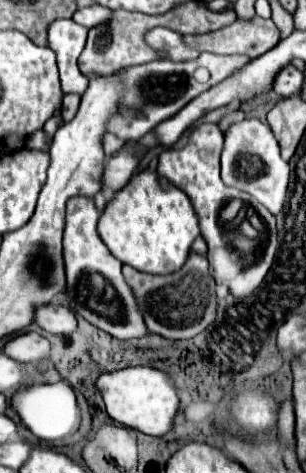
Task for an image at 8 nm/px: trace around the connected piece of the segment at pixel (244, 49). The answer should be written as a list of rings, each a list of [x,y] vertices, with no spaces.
[[[254,16],[250,20],[234,20],[234,24],[198,36],[184,36],[184,44],[198,54],[212,52],[220,56],[242,54],[250,60],[262,56],[280,42],[280,30],[272,20]]]

